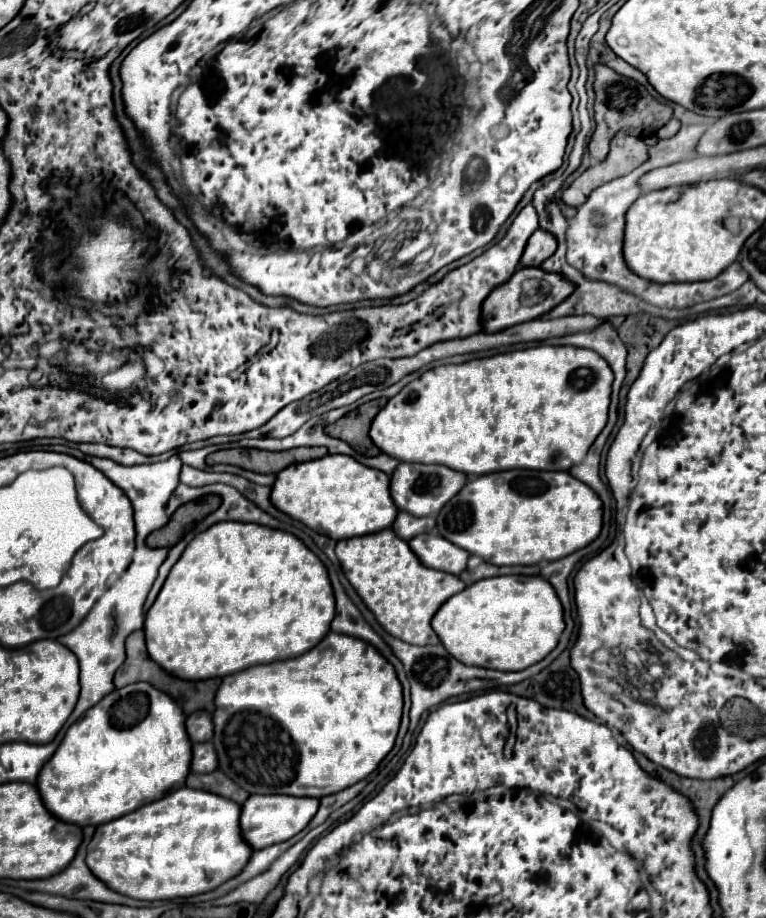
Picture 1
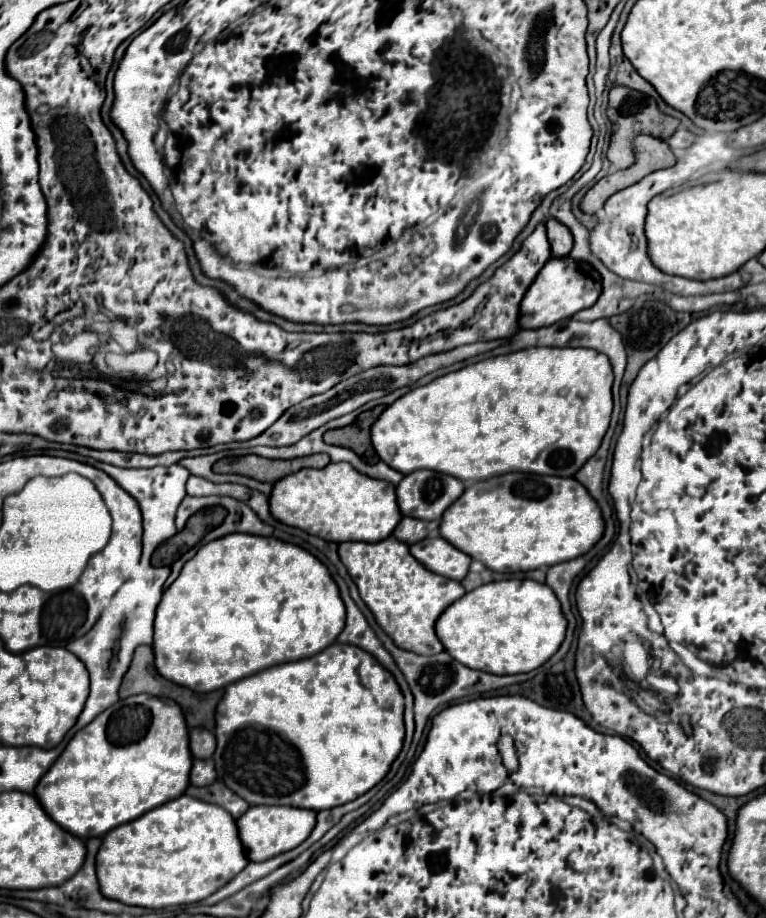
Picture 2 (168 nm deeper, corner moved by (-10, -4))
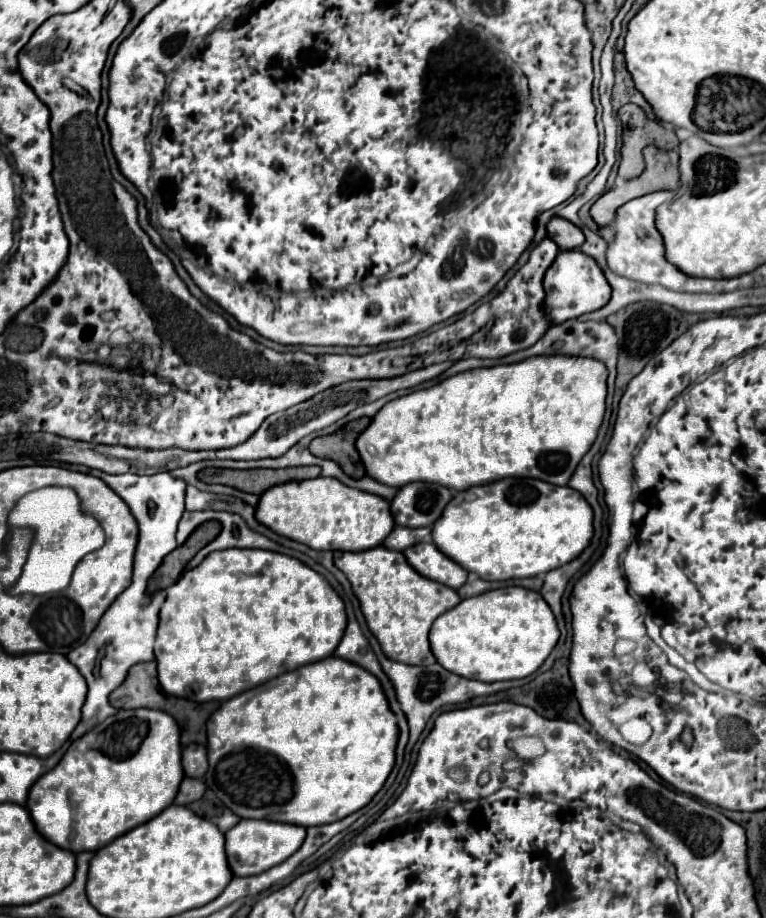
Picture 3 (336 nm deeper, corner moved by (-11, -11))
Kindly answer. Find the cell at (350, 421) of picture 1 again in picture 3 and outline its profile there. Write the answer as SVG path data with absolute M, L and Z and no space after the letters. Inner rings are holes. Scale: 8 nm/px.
M358 418L340 428L338 432L322 438L314 438L310 444L312 454L320 458L330 458L342 466L346 474L352 474L352 478L362 478L366 474L364 464L356 450L356 438L366 430L370 424L370 418Z

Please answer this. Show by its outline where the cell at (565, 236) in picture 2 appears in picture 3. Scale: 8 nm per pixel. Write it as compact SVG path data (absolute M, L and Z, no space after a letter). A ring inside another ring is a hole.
M552 218L546 230L548 230L548 238L554 240L560 250L578 250L584 242L582 230L564 218Z

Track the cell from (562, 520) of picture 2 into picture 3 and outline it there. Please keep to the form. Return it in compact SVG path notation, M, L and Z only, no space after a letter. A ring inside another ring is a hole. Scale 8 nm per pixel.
M504 478L498 482L490 482L484 486L474 486L464 492L456 492L450 500L442 518L432 528L434 544L448 554L462 568L476 572L484 580L510 580L510 578L528 578L546 574L554 568L560 568L574 558L578 558L594 536L592 526L592 508L570 486L554 486L542 480L530 478Z

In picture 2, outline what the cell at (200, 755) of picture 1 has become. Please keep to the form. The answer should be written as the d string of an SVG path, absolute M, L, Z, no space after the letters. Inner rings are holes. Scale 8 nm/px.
M193 761L189 783L195 787L207 787L217 779L213 761Z

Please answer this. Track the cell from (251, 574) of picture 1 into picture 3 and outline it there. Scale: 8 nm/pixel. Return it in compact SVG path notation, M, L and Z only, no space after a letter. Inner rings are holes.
M222 550L222 552L208 554L202 560L200 566L188 570L166 592L168 592L168 596L166 596L166 602L160 610L160 626L158 626L156 650L154 650L156 662L158 662L158 680L160 680L160 686L164 688L166 694L188 698L188 700L194 700L194 702L228 700L228 698L232 698L234 694L238 694L242 690L250 690L250 688L254 688L262 682L268 682L270 678L274 678L280 672L288 672L288 670L294 670L302 664L322 660L322 658L334 654L334 650L336 650L336 646L342 640L342 634L346 630L344 602L340 600L336 590L324 580L324 576L320 576L318 572L314 572L312 568L302 564L300 560L290 558L286 554L278 554L278 552L268 552L268 550Z

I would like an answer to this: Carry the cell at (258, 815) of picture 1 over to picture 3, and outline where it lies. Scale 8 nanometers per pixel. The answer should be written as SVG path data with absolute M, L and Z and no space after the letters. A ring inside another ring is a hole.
M240 820L226 832L226 856L234 876L250 876L290 858L306 838L306 828L272 820Z

